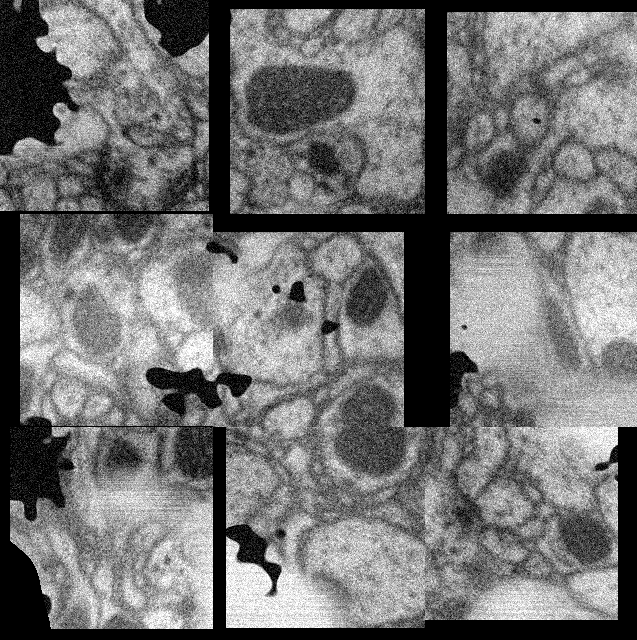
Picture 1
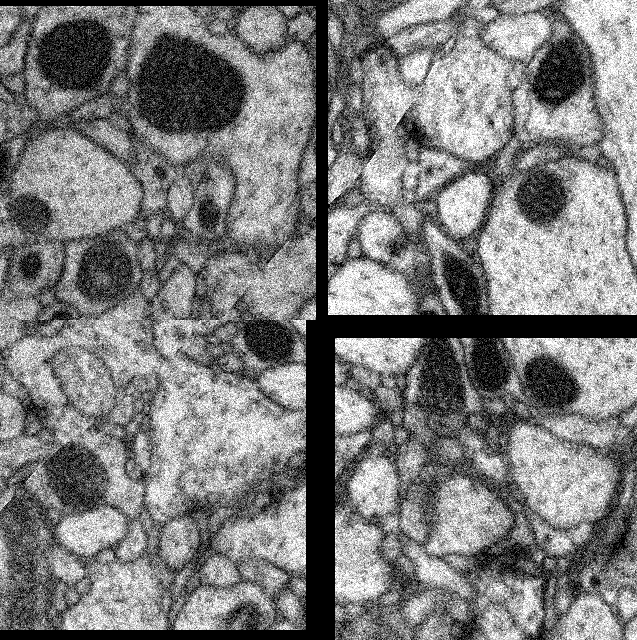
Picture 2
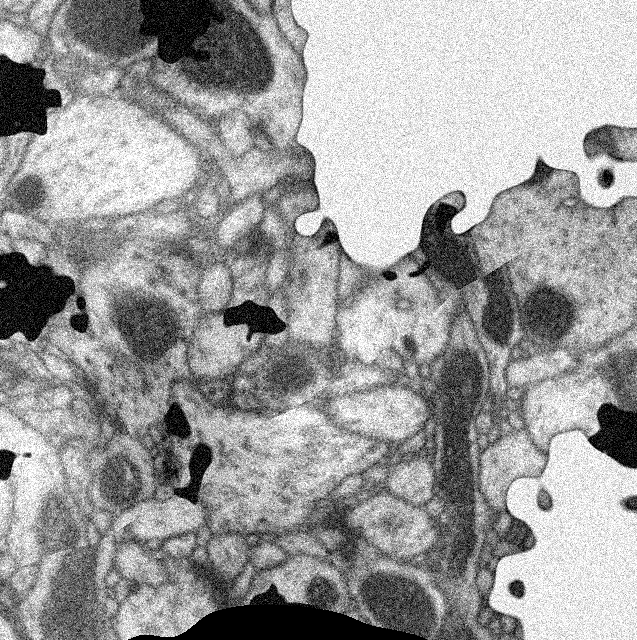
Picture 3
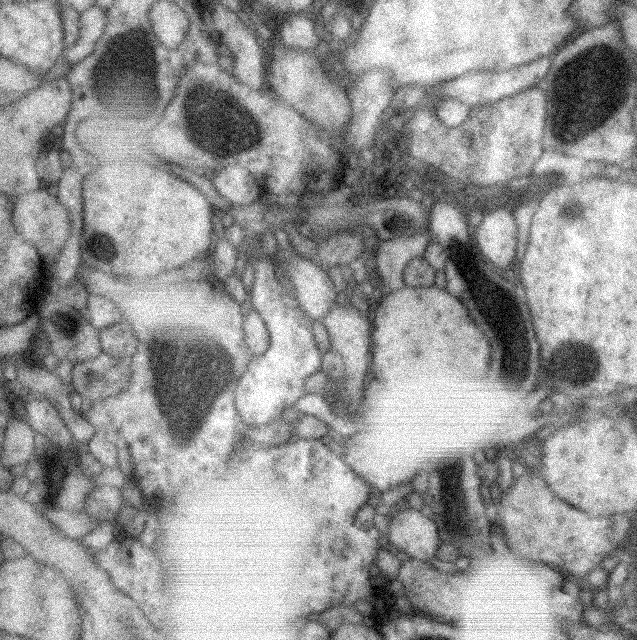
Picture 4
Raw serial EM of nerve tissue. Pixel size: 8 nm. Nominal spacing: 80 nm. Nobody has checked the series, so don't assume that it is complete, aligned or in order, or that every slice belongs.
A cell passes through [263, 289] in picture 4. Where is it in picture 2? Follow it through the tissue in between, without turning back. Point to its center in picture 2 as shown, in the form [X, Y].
[180, 332]

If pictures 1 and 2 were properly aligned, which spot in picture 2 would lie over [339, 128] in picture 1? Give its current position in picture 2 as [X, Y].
[226, 142]

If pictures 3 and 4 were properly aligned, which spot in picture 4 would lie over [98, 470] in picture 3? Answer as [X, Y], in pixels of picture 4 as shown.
[156, 565]

